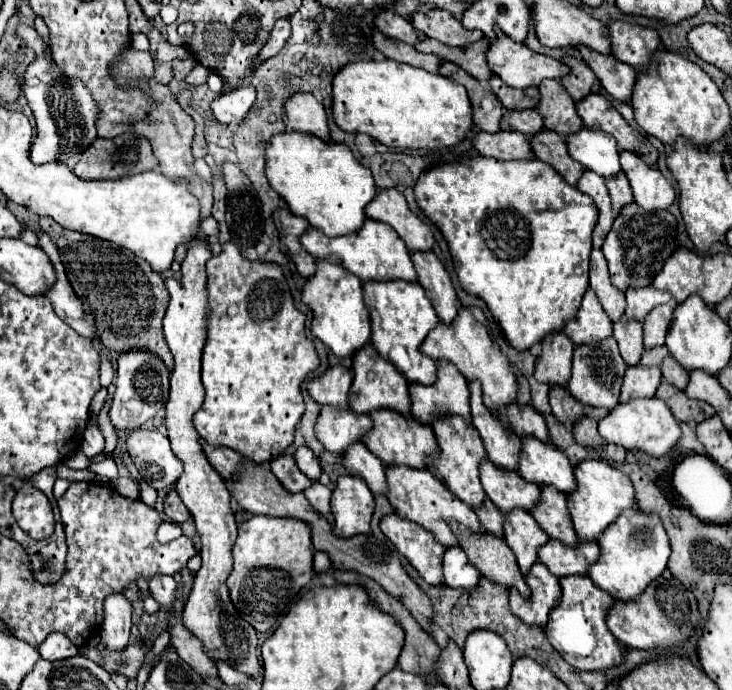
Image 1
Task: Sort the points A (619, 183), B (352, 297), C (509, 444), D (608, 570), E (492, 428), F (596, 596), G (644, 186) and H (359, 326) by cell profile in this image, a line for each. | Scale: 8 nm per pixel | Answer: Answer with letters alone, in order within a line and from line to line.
A
B H
C E
D
F
G

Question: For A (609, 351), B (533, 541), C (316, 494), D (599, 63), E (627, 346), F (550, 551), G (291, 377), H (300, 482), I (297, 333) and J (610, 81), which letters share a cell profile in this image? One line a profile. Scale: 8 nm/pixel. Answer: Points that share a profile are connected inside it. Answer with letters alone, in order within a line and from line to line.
A
B
C
D J
E
F
G I
H

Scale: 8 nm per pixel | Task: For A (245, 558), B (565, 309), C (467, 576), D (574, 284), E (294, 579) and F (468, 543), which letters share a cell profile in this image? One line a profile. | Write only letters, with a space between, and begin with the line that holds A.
A E
B D
C
F

